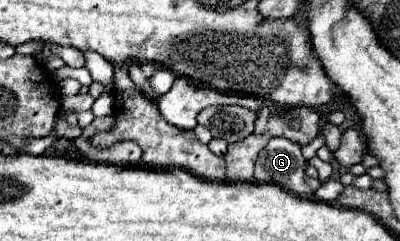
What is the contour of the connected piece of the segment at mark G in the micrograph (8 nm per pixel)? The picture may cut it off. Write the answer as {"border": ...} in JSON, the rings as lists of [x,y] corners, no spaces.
{"border":[[[274,137],[256,159],[254,181],[278,185],[298,197],[312,197],[314,191],[304,181],[304,169],[306,159],[300,147],[284,137]]]}

